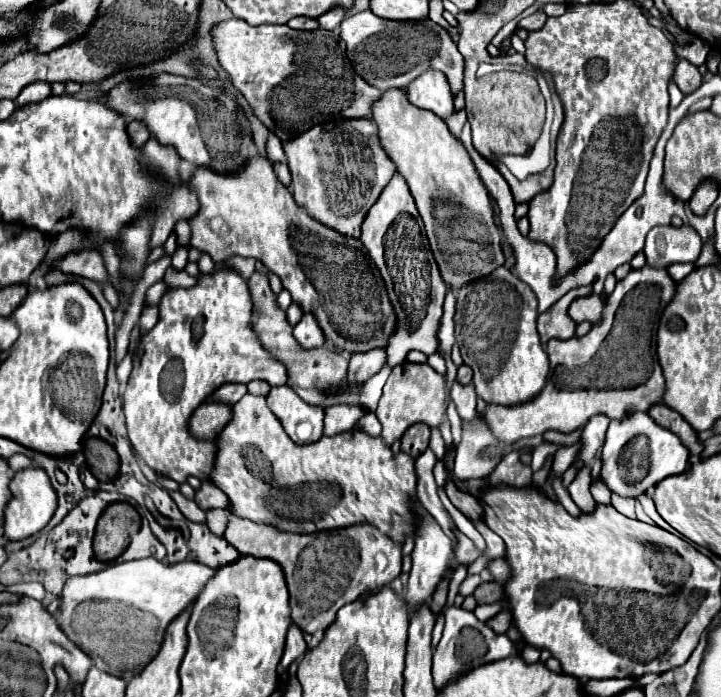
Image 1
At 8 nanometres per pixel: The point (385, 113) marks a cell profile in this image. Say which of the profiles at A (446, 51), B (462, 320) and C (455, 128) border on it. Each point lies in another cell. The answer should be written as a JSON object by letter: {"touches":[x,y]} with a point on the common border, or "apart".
{"A":{"touches":[393,88]},"B":{"touches":[495,268]},"C":{"touches":[448,129]}}

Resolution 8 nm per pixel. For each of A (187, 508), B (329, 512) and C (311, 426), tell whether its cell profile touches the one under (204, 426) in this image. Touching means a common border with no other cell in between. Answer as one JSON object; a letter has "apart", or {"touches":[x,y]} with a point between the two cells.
{"A":"apart","B":{"touches":[226,424]},"C":"apart"}

